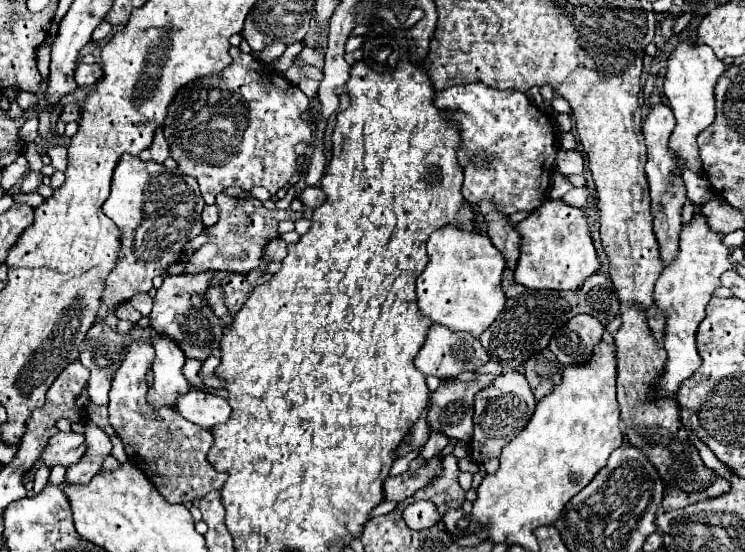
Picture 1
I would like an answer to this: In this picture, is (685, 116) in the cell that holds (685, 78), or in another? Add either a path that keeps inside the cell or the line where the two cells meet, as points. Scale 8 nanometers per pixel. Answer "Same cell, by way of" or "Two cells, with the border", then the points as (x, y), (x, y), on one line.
Same cell, by way of (692, 93)

